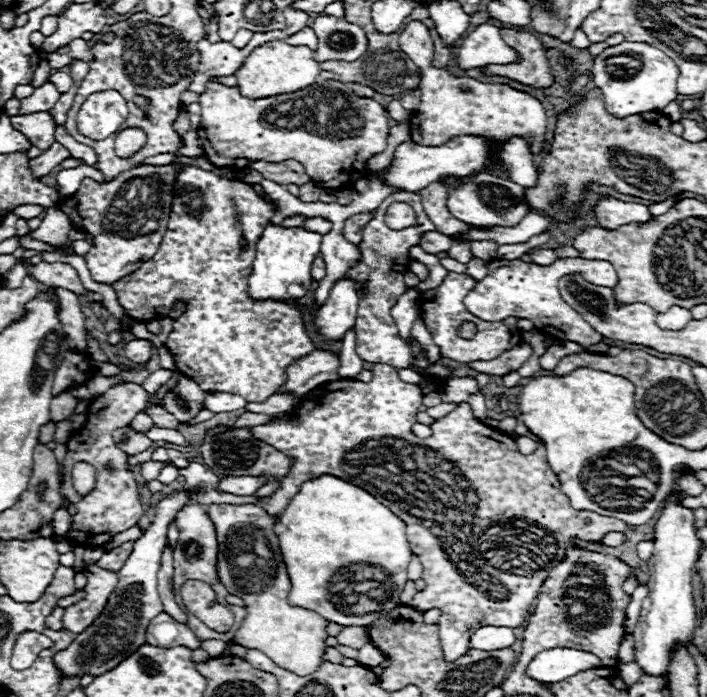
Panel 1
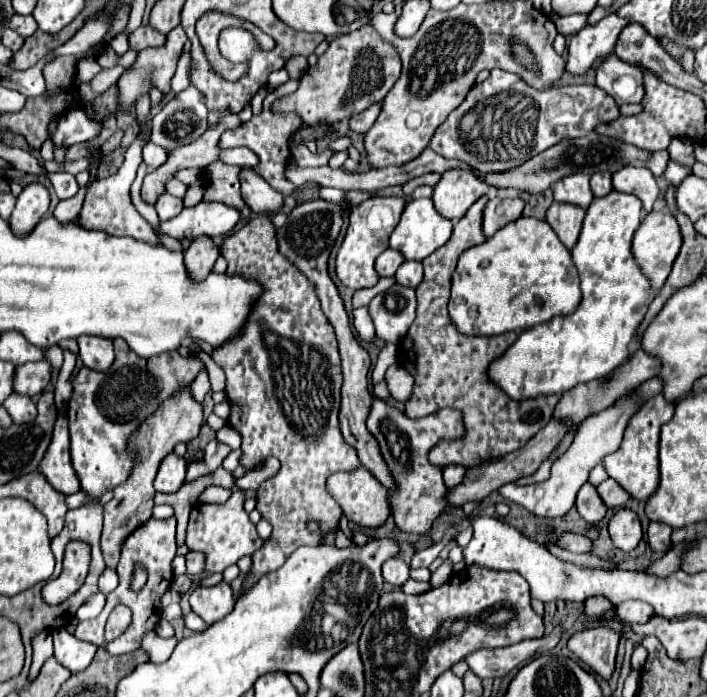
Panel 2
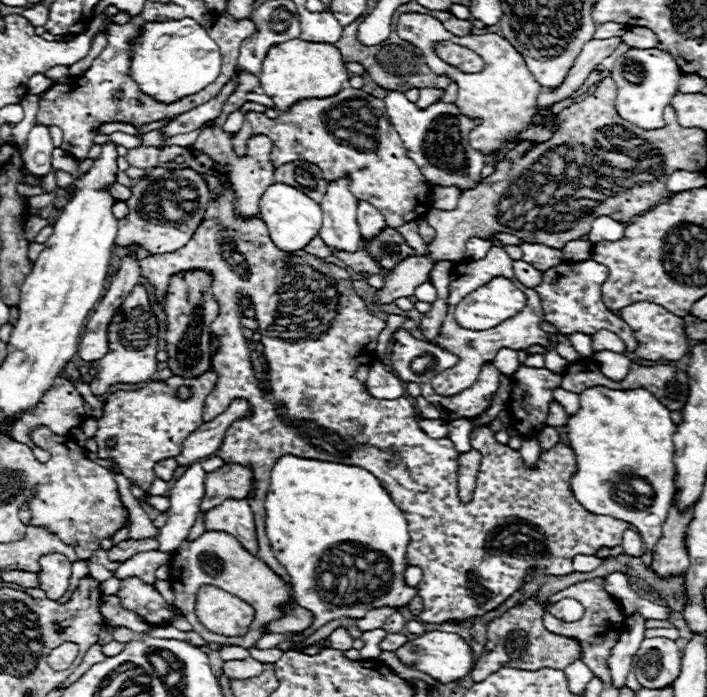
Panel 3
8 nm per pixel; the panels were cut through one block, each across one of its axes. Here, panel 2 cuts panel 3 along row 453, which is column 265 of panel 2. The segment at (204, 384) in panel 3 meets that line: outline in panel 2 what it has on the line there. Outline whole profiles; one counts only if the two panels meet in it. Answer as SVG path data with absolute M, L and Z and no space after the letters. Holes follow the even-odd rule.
M288 80L286 84L278 86L274 92L270 92L266 98L264 98L264 104L262 104L262 114L260 116L252 116L248 122L242 122L238 128L232 128L232 130L226 130L222 136L220 136L220 142L218 146L220 148L236 148L236 146L246 146L250 148L256 156L258 156L258 164L252 168L254 172L258 172L258 176L262 176L266 182L272 184L274 190L282 192L284 198L288 196L294 196L294 184L290 184L290 180L286 180L284 176L284 170L288 166L288 160L290 160L290 138L292 134L302 126L302 120L300 116L278 116L278 114L272 114L270 112L270 104L276 100L276 98L282 98L284 94L290 94L298 88L300 80Z

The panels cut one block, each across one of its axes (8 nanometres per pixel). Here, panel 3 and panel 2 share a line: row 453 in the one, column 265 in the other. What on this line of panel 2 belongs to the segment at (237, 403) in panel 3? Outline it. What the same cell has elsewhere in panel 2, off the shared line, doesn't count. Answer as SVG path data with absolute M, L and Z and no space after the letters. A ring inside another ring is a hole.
M242 170L242 198L256 214L274 216L284 208L284 198L280 192L270 188L270 184L258 178L256 172Z

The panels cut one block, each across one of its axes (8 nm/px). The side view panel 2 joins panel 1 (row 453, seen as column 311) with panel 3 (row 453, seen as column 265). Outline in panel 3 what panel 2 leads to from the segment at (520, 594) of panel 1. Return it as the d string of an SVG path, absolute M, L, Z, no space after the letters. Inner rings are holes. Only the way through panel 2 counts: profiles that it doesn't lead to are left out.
M224 190L220 194L220 198L214 202L210 200L208 202L208 210L204 214L204 222L196 228L194 236L190 238L190 242L176 250L176 252L166 252L166 254L156 254L156 256L148 256L148 258L142 258L140 260L140 268L142 268L142 274L144 278L148 278L154 288L156 288L156 296L158 298L164 298L166 296L166 286L168 286L168 280L172 274L176 272L182 272L182 270L192 270L192 268L204 268L204 270L210 270L214 274L214 296L220 304L220 314L216 316L216 320L212 322L212 332L216 332L220 336L220 350L218 354L214 356L214 368L218 370L220 378L212 390L212 394L206 398L206 404L204 404L204 414L202 418L204 420L212 420L216 418L218 414L222 414L222 410L226 410L230 406L230 402L234 398L244 398L246 402L250 402L250 406L254 406L244 418L236 420L224 434L224 442L222 442L221 447L216 451L215 455L219 456L228 462L228 464L242 464L242 466L250 466L252 474L254 474L254 484L252 484L252 494L248 494L248 502L250 502L250 508L254 510L254 520L256 520L256 534L258 534L258 544L260 544L260 550L258 550L258 558L264 560L276 574L280 574L284 580L288 580L288 574L286 570L276 562L274 558L274 552L272 552L272 546L266 538L266 532L264 532L264 518L266 518L266 510L264 510L264 498L266 498L266 490L268 490L268 484L270 484L270 470L274 466L274 462L284 456L284 454L294 454L294 456L302 456L302 458L316 458L316 460L328 460L328 462L344 462L344 464L352 464L352 466L360 466L360 468L366 468L370 470L372 474L376 474L376 478L380 478L380 482L384 482L386 490L392 494L394 502L400 506L400 510L404 510L406 514L406 520L408 520L408 532L410 532L410 542L408 542L408 548L406 548L406 562L408 564L414 564L414 566L420 566L424 576L422 576L422 582L418 584L418 592L420 592L420 598L424 600L424 610L420 612L420 620L422 622L446 622L446 620L468 620L472 616L484 616L486 612L498 608L506 598L510 598L524 582L524 576L526 576L526 570L528 568L536 568L544 574L554 574L554 576L564 576L564 574L570 574L572 572L572 558L576 554L594 554L600 546L618 546L622 544L622 534L626 528L630 528L628 522L624 520L616 520L612 516L596 516L588 510L582 508L580 502L576 502L572 490L570 490L570 480L576 472L576 456L572 452L572 448L564 446L564 444L556 444L554 448L546 450L544 454L540 454L540 460L538 460L538 468L536 470L528 470L522 462L522 456L518 450L512 450L504 444L498 444L494 434L488 430L488 428L476 428L472 430L472 448L476 448L484 458L482 458L482 468L480 468L480 474L478 474L478 492L472 496L472 502L468 504L462 504L460 498L458 498L458 484L456 484L456 478L458 478L458 452L452 444L450 438L444 438L444 440L430 440L418 426L418 416L416 416L416 410L412 406L412 402L408 398L398 398L398 400L378 400L374 396L370 396L364 386L356 380L356 370L358 370L358 348L376 348L376 338L378 334L384 330L384 322L374 318L368 310L366 310L366 302L354 292L352 288L352 280L348 276L348 272L344 268L338 268L336 264L328 264L320 258L314 258L312 254L304 252L304 250L296 250L296 252L284 252L280 250L272 238L270 238L270 232L268 232L268 226L258 220L258 218L250 218L250 220L242 220L242 218L236 218L234 214L234 192L232 190Z

